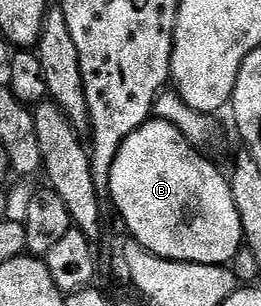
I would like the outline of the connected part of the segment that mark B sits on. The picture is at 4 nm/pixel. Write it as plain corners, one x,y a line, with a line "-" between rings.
150,118
143,126
136,128
128,138
119,146
119,154
113,163
111,178
109,179
109,194
113,198
113,207
116,215
121,215
123,223
129,227
128,235
142,244
147,250
154,252
156,256
162,256
168,260
190,260
193,264
223,264
228,265
236,258
243,248
241,223
239,222
239,210
235,210
235,198
231,198
231,186
226,173
221,173
209,160
200,156
198,149
183,135
171,122

